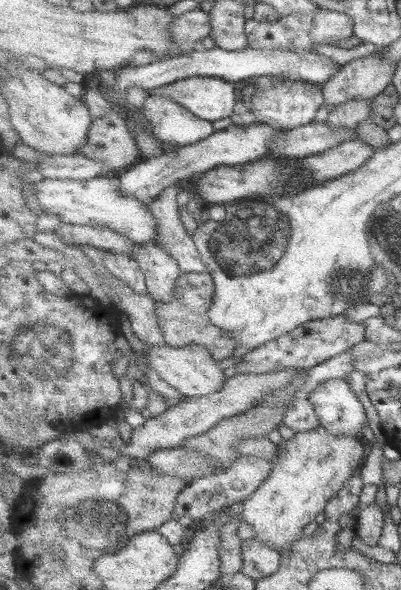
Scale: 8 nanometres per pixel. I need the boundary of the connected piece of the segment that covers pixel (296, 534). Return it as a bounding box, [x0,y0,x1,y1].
[242,425,366,553]

